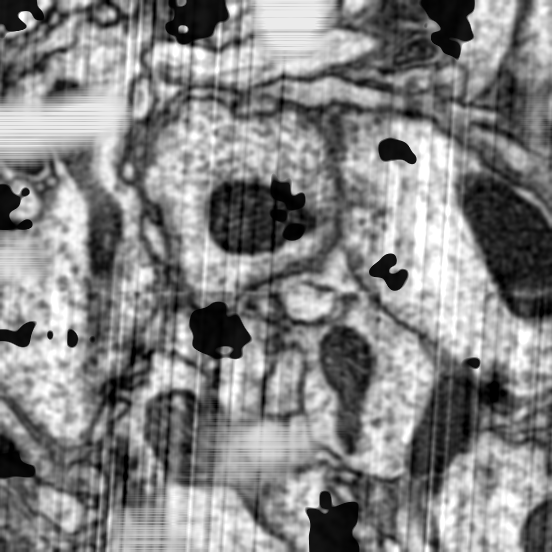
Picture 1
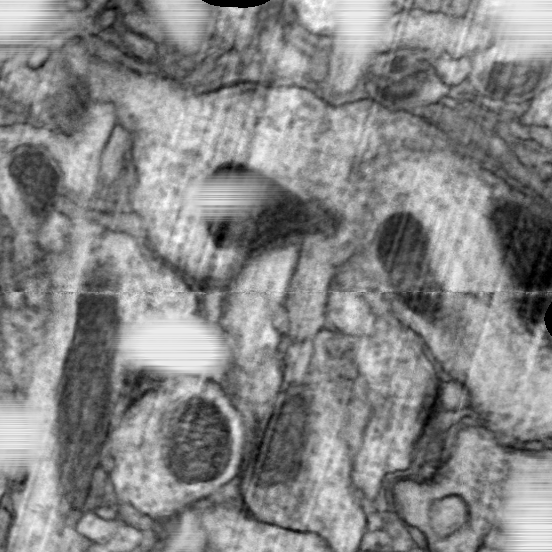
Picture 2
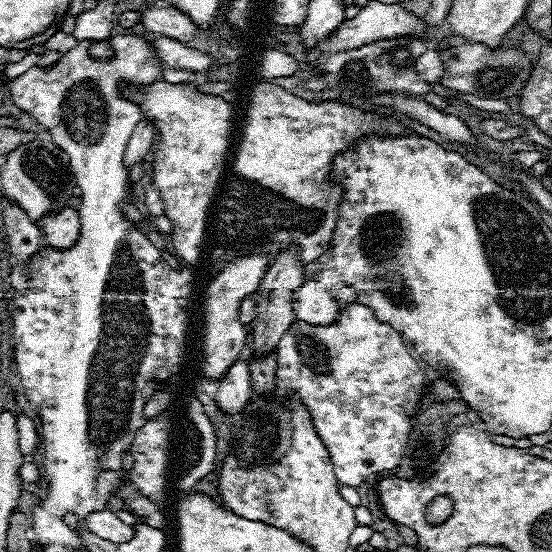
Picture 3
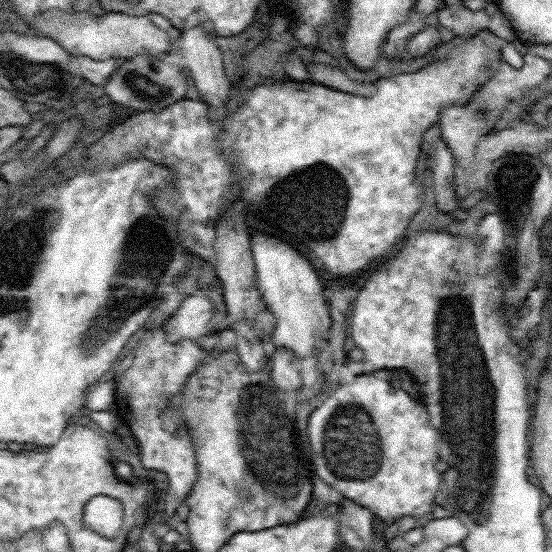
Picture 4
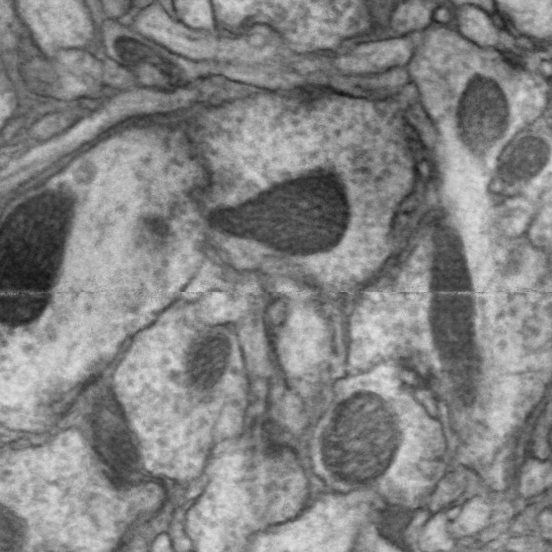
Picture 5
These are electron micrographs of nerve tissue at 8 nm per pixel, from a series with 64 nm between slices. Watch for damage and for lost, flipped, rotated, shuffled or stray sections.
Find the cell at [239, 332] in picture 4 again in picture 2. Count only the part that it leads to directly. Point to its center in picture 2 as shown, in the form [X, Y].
[298, 360]

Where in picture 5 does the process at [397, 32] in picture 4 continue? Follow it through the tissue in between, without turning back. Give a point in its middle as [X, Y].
[417, 14]

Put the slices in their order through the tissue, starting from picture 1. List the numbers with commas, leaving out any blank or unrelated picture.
1, 5, 3, 2, 4

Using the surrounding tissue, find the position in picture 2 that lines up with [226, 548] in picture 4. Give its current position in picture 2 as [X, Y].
[325, 548]

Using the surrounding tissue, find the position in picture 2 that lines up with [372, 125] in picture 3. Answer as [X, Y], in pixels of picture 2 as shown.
[391, 128]

